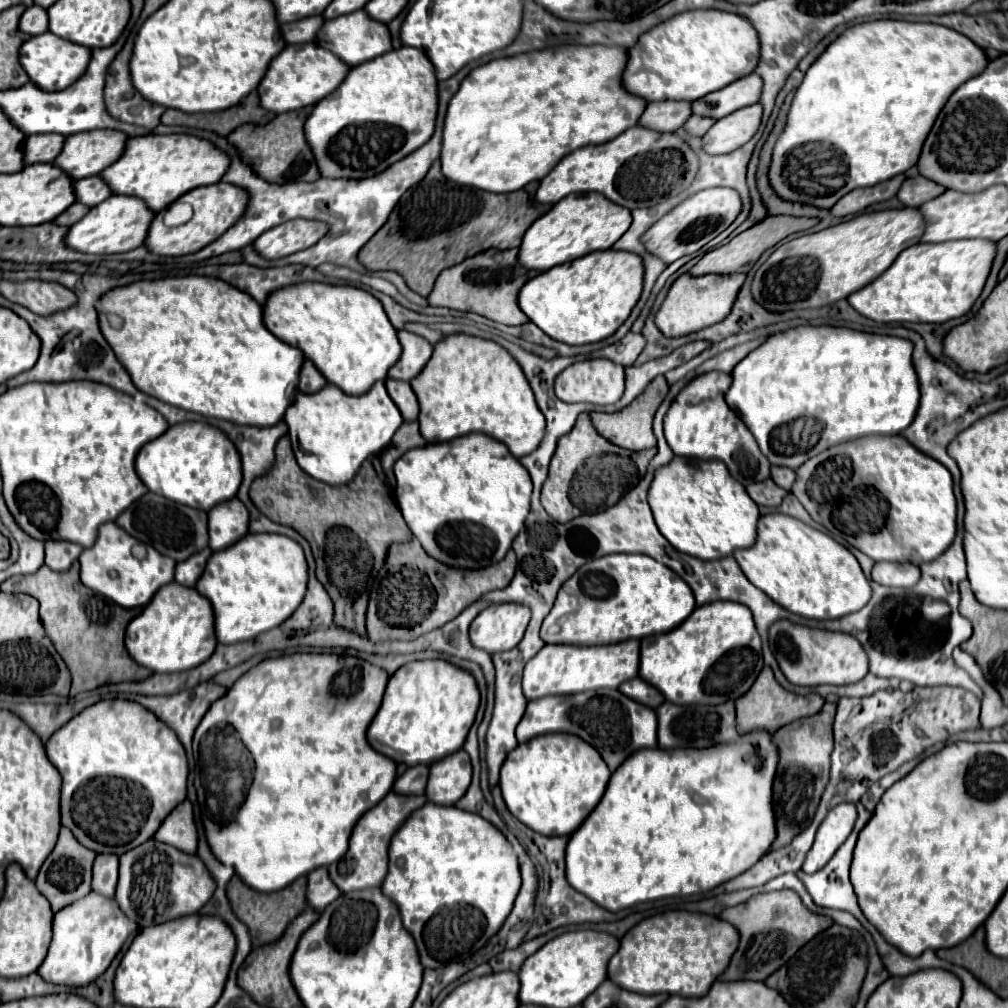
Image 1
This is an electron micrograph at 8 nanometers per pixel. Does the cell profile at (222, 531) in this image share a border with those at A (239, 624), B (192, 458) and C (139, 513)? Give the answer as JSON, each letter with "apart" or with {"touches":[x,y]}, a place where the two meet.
{"A":{"touches":[232,544]},"B":{"touches":[220,502]},"C":{"touches":[207,528]}}

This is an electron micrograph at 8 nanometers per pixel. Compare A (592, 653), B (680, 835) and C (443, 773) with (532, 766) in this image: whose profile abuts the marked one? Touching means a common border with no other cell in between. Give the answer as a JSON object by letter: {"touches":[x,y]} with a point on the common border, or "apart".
{"A":"apart","B":{"touches":[595,806]},"C":"apart"}

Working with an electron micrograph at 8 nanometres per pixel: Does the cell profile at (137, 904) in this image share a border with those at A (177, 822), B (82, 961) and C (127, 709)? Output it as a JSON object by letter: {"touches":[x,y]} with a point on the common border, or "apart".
{"A":{"touches":[173,846]},"B":{"touches":[124,913]},"C":{"touches":[135,847]}}

